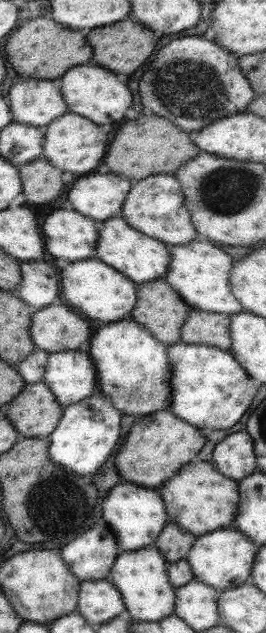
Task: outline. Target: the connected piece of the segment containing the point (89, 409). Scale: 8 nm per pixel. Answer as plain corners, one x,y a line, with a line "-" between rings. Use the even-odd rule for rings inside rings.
103,395
91,396
62,408
61,416
48,436
48,459
67,470
87,476
93,474
111,454
119,440
119,419
122,413

